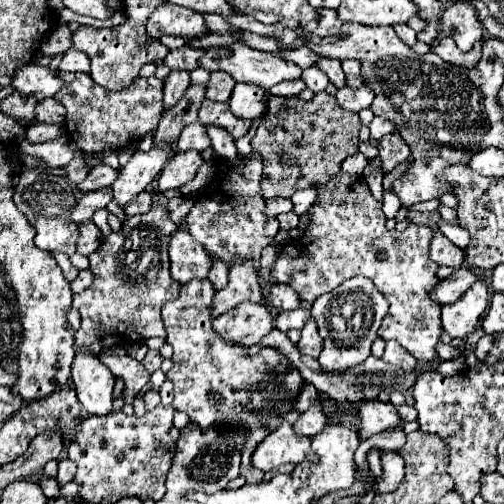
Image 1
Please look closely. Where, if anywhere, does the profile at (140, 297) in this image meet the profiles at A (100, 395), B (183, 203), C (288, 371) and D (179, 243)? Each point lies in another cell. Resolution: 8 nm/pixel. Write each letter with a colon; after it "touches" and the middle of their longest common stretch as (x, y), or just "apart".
A: touches (88, 349)
B: touches (170, 217)
C: touches (161, 309)
D: touches (169, 261)

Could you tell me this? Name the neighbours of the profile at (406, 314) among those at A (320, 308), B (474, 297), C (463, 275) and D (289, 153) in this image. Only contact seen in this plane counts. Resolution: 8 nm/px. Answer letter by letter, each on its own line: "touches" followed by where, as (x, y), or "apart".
A: touches (377, 290)
B: touches (440, 318)
C: touches (431, 293)
D: touches (328, 180)

